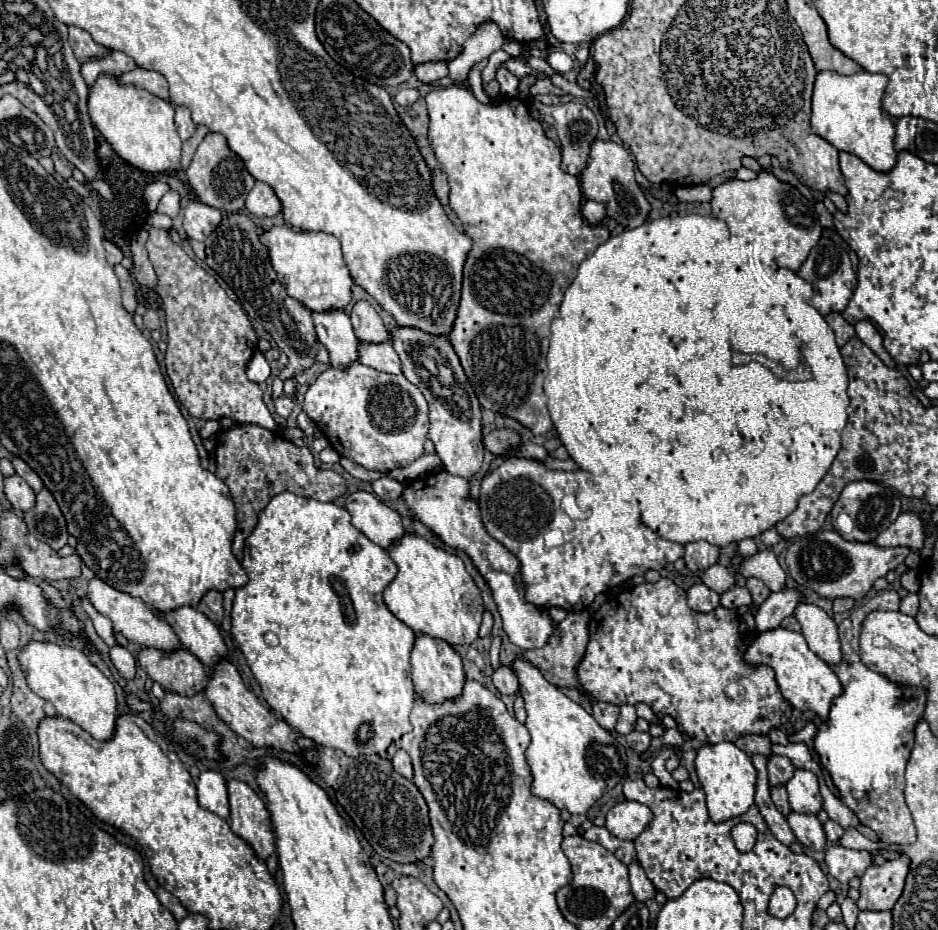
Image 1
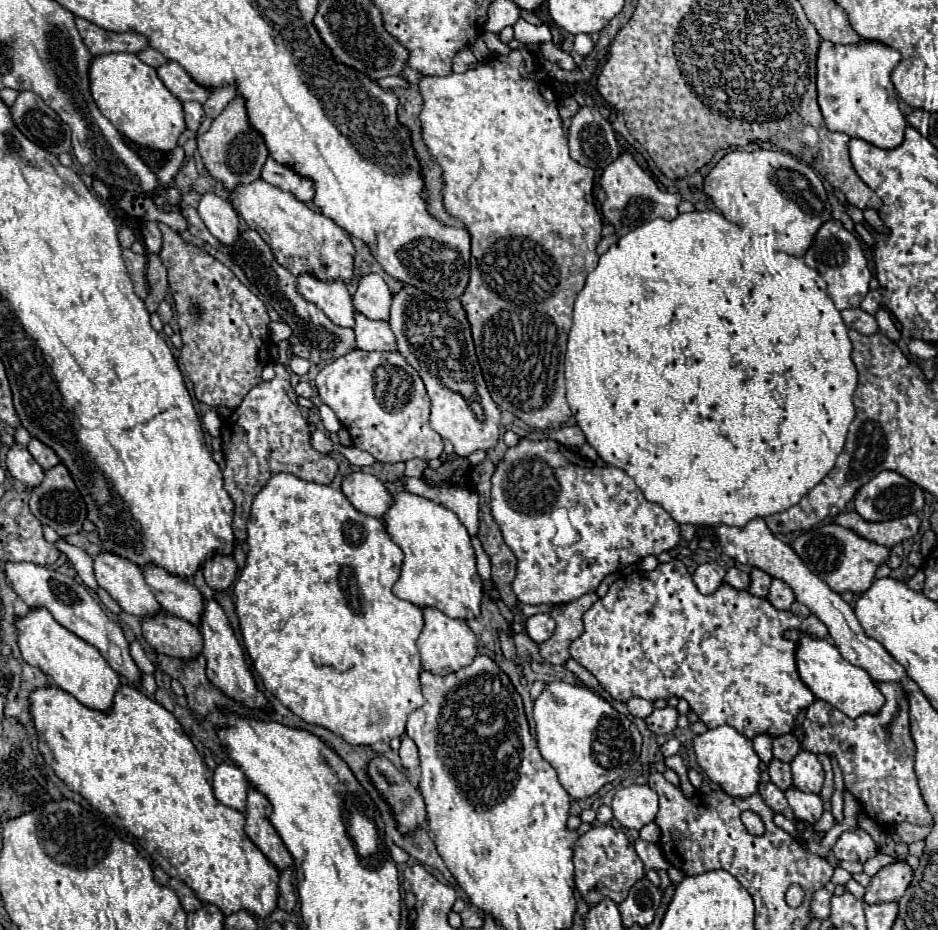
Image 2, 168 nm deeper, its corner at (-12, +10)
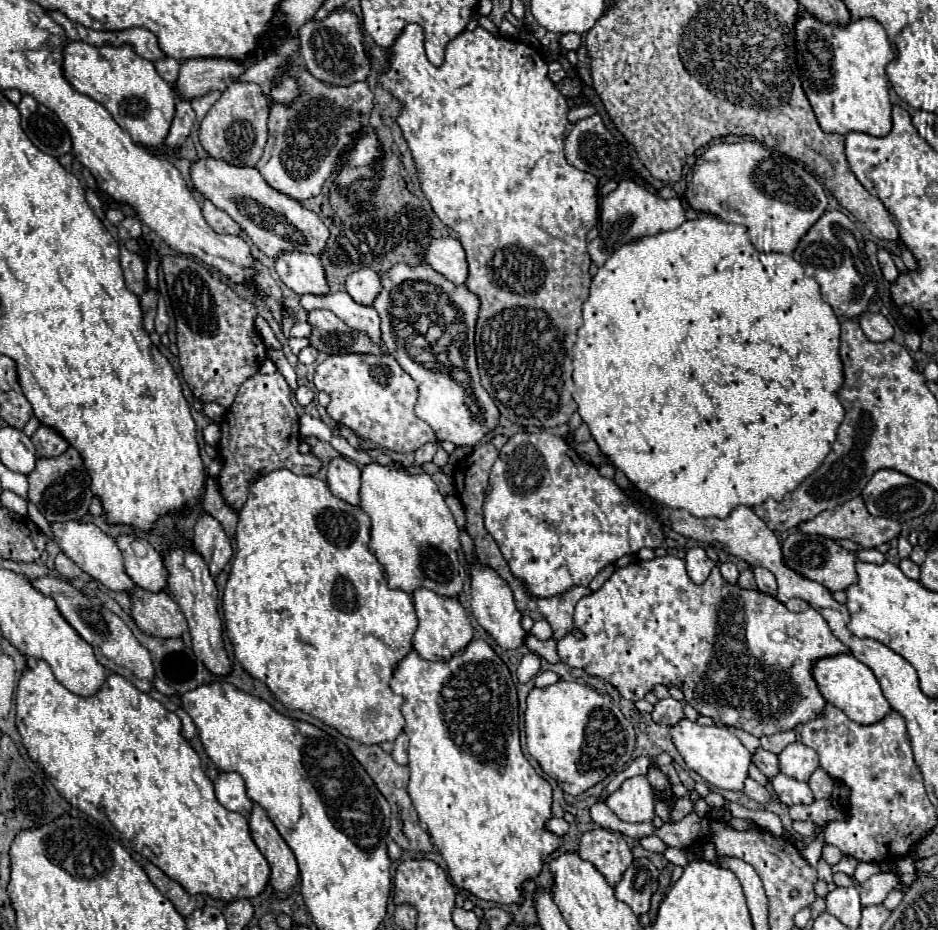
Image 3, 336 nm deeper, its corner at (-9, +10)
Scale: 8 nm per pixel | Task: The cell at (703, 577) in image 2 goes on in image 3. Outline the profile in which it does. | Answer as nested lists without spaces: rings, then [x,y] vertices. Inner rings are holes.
[[[704,547],[688,549],[688,553],[686,553],[686,569],[688,569],[688,575],[690,575],[690,579],[694,583],[698,583],[698,585],[704,583],[708,579],[708,575],[710,575],[714,565],[716,563],[706,557]]]

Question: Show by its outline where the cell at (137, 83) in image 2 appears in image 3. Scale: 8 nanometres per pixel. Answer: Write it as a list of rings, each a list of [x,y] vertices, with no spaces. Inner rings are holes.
[[[68,41],[62,57],[62,73],[66,81],[94,101],[102,103],[114,121],[132,135],[132,141],[144,147],[156,147],[170,131],[176,95],[172,87],[156,73],[152,61],[134,53],[132,45],[88,45],[84,41]]]

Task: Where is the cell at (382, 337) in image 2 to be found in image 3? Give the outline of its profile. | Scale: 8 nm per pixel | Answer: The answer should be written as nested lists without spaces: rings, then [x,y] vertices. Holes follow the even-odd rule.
[[[346,291],[330,293],[324,297],[316,295],[302,295],[302,307],[312,309],[330,309],[336,313],[348,327],[366,333],[374,343],[380,343],[380,317],[374,307],[356,303]]]

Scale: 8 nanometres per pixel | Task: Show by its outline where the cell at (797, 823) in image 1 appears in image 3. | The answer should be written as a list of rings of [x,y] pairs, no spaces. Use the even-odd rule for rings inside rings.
[[[778,773],[776,777],[770,777],[770,785],[778,793],[780,801],[784,805],[788,805],[788,807],[790,805],[798,805],[798,803],[810,805],[814,801],[808,783],[796,781],[796,779],[792,779],[792,777],[784,775],[784,773]]]

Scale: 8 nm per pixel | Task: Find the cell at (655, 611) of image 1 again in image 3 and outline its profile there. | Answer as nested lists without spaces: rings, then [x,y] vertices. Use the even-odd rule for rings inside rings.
[[[674,555],[636,561],[616,569],[596,593],[576,603],[574,627],[584,633],[584,639],[566,633],[558,641],[558,657],[562,663],[582,667],[586,673],[610,681],[630,701],[642,699],[654,685],[672,683],[700,715],[734,725],[756,737],[782,733],[822,717],[826,699],[812,677],[812,665],[824,657],[850,653],[832,635],[826,619],[816,609],[810,607],[802,613],[792,613],[784,603],[766,593],[746,591],[724,581],[718,567],[712,569],[702,585],[696,585],[688,577],[684,561]]]

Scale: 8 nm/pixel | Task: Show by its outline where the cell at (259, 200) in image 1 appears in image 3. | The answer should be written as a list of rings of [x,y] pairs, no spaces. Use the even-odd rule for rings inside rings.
[[[290,63],[286,75],[296,77],[300,95],[290,105],[272,101],[268,143],[256,169],[270,187],[296,201],[304,201],[322,191],[324,181],[340,167],[342,155],[348,151],[350,143],[368,127],[372,93],[364,81],[348,87],[326,85],[296,63]]]

